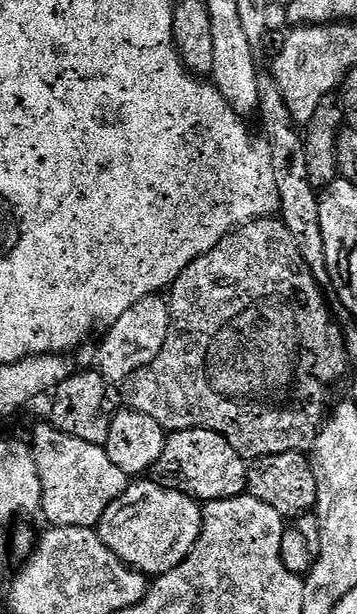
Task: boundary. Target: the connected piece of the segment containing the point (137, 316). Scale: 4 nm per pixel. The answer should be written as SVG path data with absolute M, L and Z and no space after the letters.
M138 297L131 308L123 312L123 316L112 319L110 326L113 327L106 332L105 339L97 350L96 369L100 370L106 382L120 384L135 369L143 368L159 355L159 350L167 339L170 324L169 303L164 297Z

